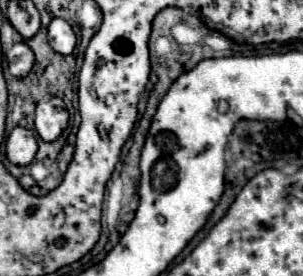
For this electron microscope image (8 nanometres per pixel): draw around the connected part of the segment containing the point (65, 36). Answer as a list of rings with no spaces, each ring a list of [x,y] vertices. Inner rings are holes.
[[[53,18],[49,28],[47,28],[47,40],[51,44],[51,48],[57,52],[57,54],[71,54],[73,48],[75,48],[75,32],[73,28],[69,26],[69,22],[65,22],[63,18]]]

